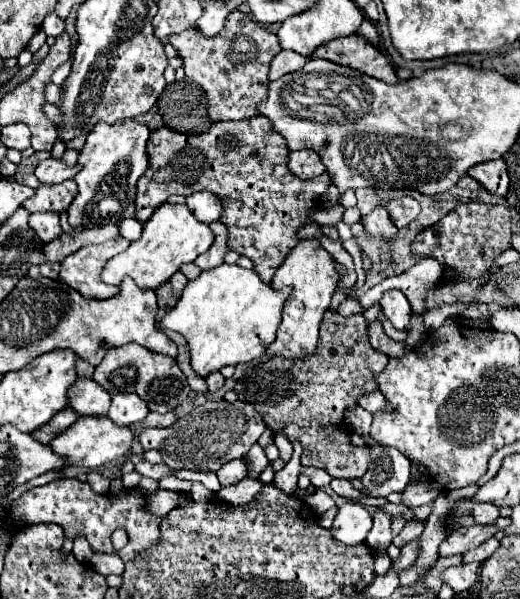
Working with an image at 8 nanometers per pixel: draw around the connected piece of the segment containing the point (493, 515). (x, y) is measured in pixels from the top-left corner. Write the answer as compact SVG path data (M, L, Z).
M475 503L473 515L475 515L475 523L489 525L499 517L499 507L493 503Z

